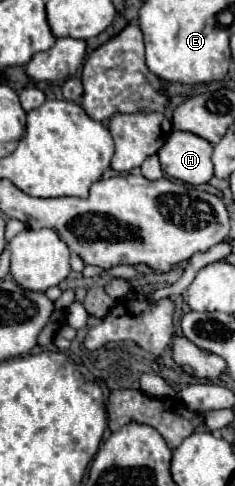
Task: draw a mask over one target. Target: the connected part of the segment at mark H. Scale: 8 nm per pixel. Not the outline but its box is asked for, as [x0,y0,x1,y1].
[157,131,213,185]

